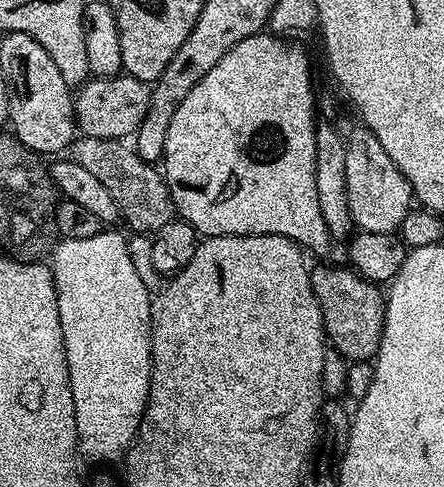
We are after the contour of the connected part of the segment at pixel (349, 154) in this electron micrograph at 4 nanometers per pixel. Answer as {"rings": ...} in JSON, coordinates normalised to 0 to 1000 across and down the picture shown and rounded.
{"rings":[[[820,259],[804,261],[777,281],[775,324],[784,431],[795,466],[818,476],[887,476],[928,425],[923,376],[901,357],[874,316],[865,316],[865,304],[847,292],[842,277]]]}

